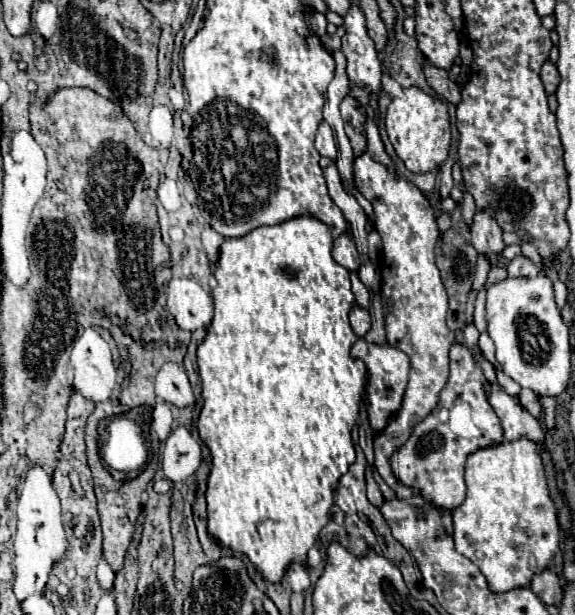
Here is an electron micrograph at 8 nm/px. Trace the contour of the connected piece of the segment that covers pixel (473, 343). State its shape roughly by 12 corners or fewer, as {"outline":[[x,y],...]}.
{"outline":[[467,324],[465,344],[473,350],[479,350],[477,328],[473,324]]}

